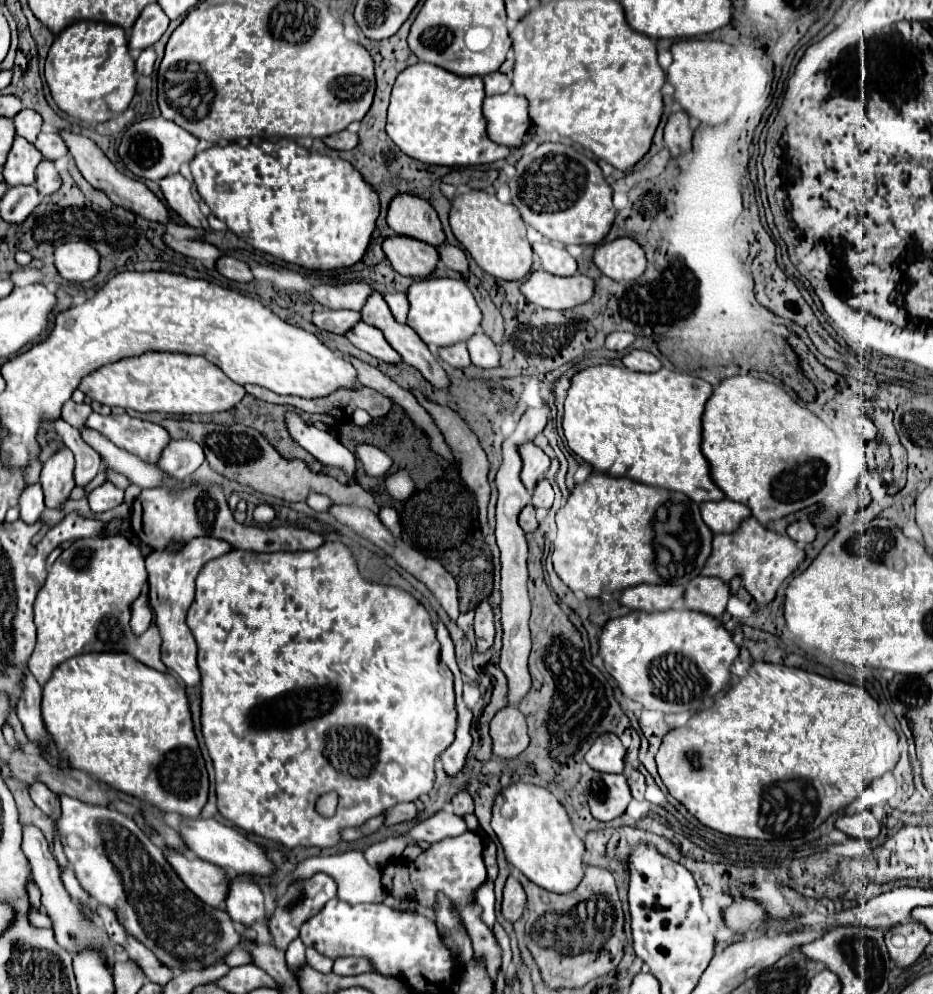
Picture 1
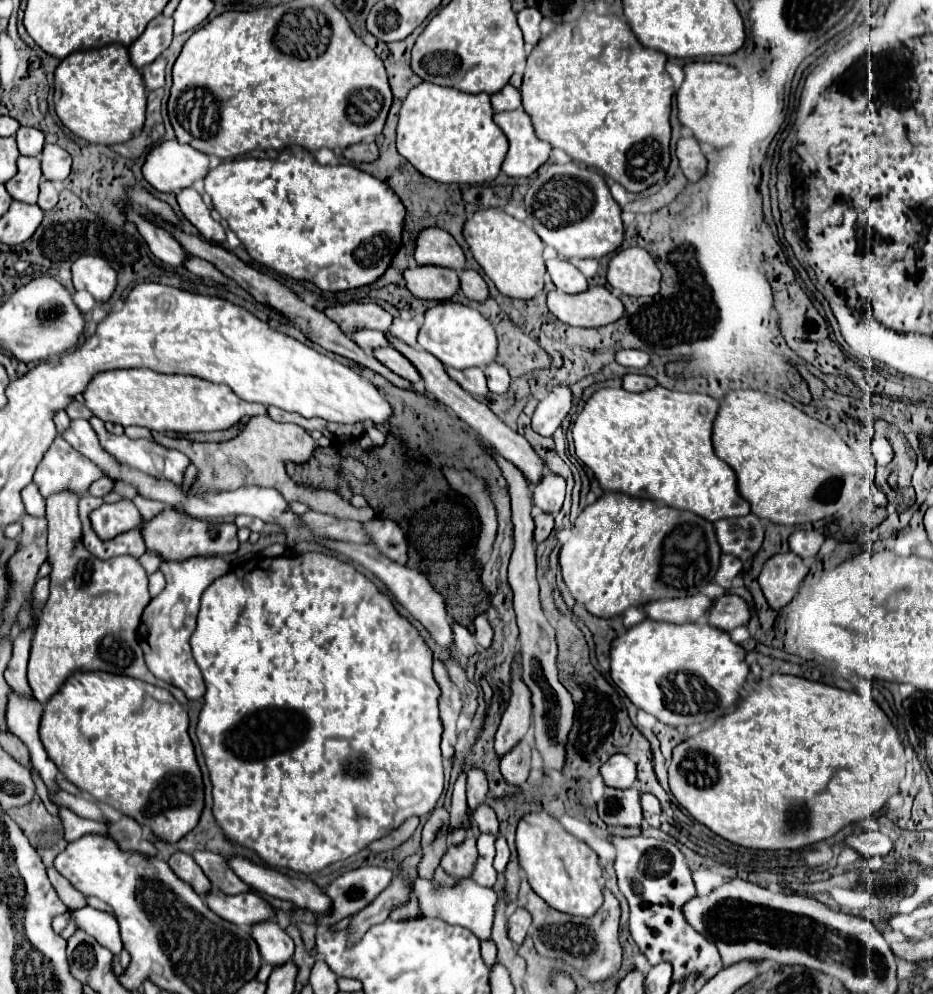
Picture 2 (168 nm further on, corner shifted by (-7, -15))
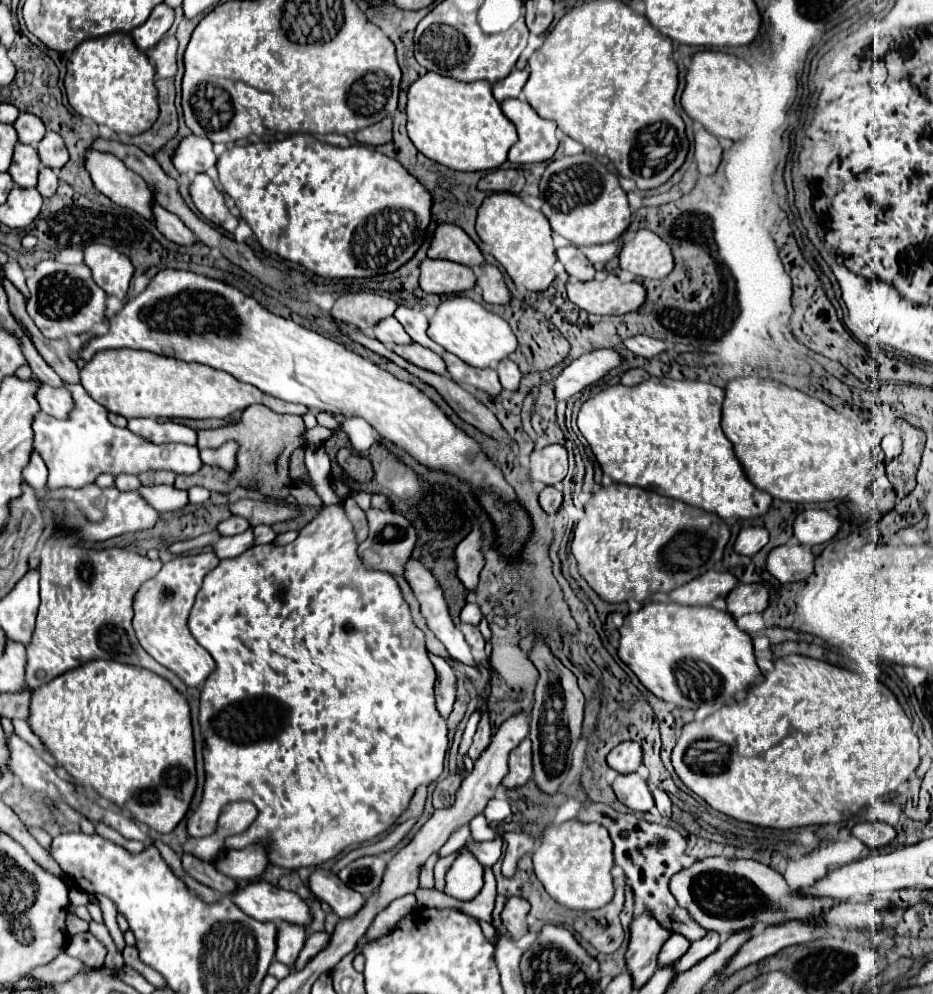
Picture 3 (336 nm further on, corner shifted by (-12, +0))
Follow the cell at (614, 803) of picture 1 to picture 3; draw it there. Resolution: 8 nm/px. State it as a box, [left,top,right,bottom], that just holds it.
[612,773,654,811]

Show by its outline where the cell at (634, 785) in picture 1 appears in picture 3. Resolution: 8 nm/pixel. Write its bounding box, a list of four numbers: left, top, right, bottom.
[654,791,672,817]

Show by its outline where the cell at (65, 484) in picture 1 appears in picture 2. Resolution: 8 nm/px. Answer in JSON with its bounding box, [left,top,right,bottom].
[27,490,187,706]

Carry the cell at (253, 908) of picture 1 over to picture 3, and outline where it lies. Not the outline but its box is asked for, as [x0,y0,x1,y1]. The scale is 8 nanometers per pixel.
[276,925,306,969]

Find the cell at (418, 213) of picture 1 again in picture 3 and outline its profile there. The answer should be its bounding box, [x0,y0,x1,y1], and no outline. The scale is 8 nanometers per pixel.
[428,225,484,267]

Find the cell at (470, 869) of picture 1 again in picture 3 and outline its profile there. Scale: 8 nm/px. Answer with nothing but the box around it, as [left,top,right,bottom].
[484,797,512,821]

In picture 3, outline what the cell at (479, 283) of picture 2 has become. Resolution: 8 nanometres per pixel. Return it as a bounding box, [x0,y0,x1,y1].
[478,265,510,305]

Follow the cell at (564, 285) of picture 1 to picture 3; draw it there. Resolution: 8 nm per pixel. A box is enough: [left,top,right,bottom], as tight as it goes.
[568,275,646,315]

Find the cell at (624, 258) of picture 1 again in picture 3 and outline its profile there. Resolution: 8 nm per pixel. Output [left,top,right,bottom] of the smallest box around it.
[620,229,674,279]

